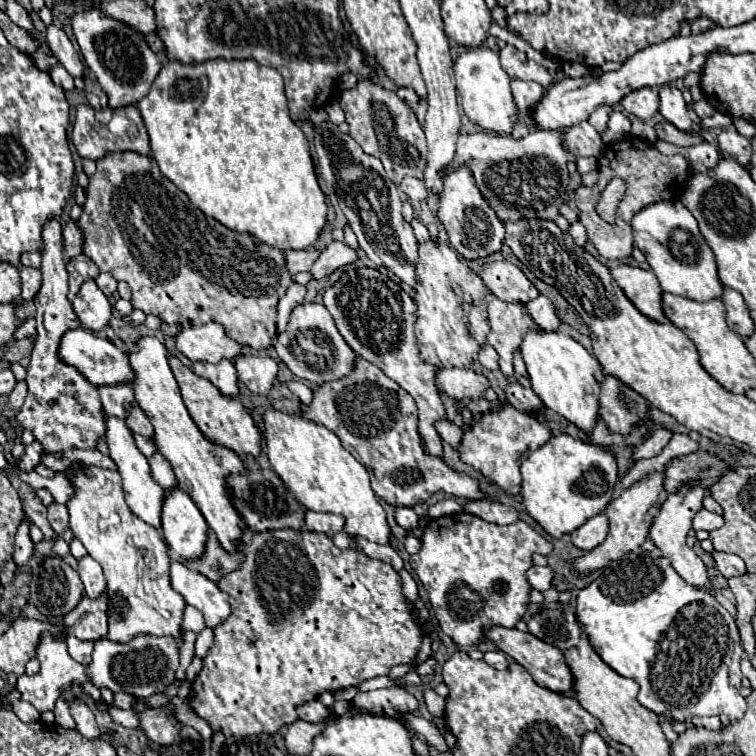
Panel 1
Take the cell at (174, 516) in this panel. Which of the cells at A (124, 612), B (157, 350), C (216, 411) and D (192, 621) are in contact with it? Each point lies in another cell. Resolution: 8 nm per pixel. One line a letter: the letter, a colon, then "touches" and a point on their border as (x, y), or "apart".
A: touches (167, 544)
B: touches (195, 505)
C: apart
D: apart

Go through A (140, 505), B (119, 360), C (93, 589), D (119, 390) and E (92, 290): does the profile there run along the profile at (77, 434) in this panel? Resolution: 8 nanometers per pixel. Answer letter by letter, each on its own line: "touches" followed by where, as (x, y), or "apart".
A: touches (105, 425)
B: touches (72, 365)
C: apart
D: touches (100, 401)
E: touches (75, 313)

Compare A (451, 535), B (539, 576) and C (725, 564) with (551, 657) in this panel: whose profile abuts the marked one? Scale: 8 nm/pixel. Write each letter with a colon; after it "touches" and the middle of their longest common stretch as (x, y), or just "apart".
A: touches (494, 624)
B: apart
C: apart

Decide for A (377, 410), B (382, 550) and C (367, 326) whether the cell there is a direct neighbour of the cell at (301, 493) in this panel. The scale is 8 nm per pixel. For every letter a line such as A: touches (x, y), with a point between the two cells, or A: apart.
A: touches (345, 449)
B: touches (369, 540)
C: apart

